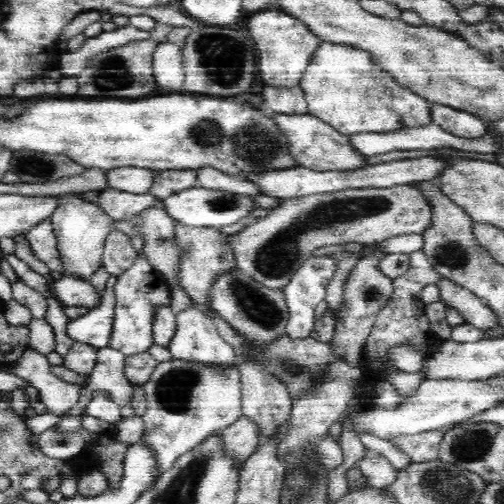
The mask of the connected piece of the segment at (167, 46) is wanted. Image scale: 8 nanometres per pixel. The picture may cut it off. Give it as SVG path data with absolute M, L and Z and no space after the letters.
M166 41L156 45L153 72L158 86L174 92L182 90L185 81L182 64L181 48L176 43Z

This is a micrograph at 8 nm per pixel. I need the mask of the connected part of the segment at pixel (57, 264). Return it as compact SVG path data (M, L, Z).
M50 218L36 224L25 233L27 245L33 255L52 271L64 272L64 263L57 249L57 238Z

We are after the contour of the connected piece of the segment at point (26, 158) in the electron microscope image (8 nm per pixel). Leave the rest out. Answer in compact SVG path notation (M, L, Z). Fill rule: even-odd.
M32 150L13 152L11 166L20 178L20 183L26 184L54 182L64 177L80 175L86 170L66 154L40 154Z

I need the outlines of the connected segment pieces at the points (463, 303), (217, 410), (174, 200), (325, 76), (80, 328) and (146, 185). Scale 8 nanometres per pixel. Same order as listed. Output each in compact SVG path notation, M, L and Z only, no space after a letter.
M441 279L436 285L440 289L442 301L458 311L465 322L482 331L482 334L496 324L494 310L470 290L448 279Z
M170 359L159 362L150 380L140 386L148 401L148 408L142 416L144 429L140 441L153 450L157 478L202 439L223 431L243 416L238 366L236 363L230 370L217 370L196 362Z
M197 185L166 197L163 200L162 207L166 214L173 218L176 223L194 227L220 228L234 224L244 216L250 216L258 208L258 203L252 196L208 189Z
M321 41L299 87L305 94L308 112L340 134L392 133L432 124L431 102L398 84L375 64L369 52L358 47Z
M109 276L100 306L88 312L86 316L68 322L66 335L72 341L87 343L98 350L108 347L114 330L114 308L116 308L114 288L117 280L117 277Z
M120 167L105 171L107 188L132 194L149 192L153 183L153 171L138 167Z

